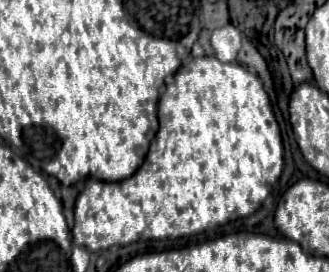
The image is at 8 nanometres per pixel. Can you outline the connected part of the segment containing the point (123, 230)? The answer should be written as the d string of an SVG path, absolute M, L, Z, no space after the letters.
M208 55L190 59L190 63L184 63L180 67L180 71L176 71L172 83L166 85L166 91L162 93L162 97L158 101L158 121L160 121L160 129L150 143L148 155L146 155L142 167L132 177L118 181L118 183L104 183L98 179L86 181L82 193L76 199L76 207L74 207L74 227L72 227L72 243L74 245L86 247L90 251L98 251L98 249L104 249L110 245L126 245L126 243L134 243L140 239L178 239L178 237L202 233L206 229L224 225L238 217L252 215L262 205L262 201L268 197L268 193L270 193L268 187L272 187L282 173L282 137L280 137L280 129L278 129L278 123L272 113L268 95L260 83L260 79L254 73L248 73L242 65L220 63L216 57L208 57Z

